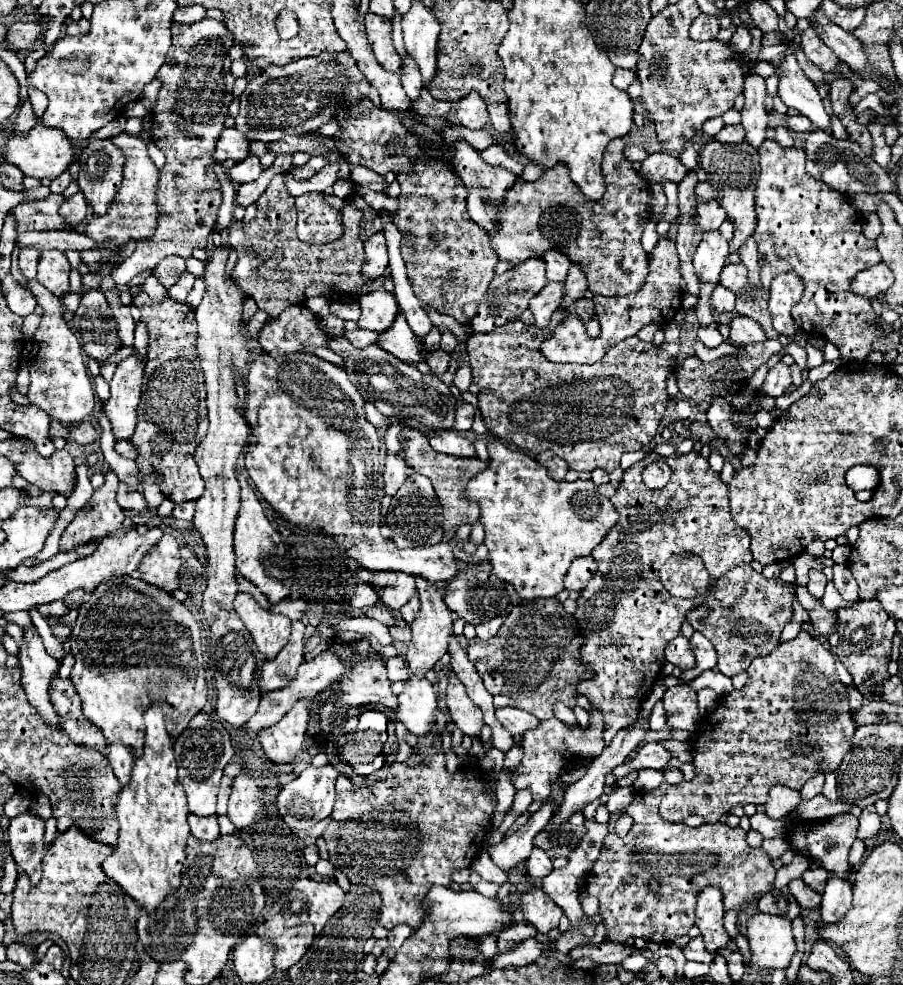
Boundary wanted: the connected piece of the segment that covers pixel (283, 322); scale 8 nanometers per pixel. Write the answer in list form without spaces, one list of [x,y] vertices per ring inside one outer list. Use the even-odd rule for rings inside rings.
[[[291,305],[277,319],[271,319],[263,327],[259,335],[259,345],[271,357],[281,357],[301,351],[301,345],[325,347],[327,335],[319,327],[317,315],[313,315],[303,305]]]

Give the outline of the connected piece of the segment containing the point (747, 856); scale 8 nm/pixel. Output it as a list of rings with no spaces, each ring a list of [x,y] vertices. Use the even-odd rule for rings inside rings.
[[[665,767],[663,775],[663,783],[657,789],[637,791],[627,805],[625,813],[629,813],[635,823],[625,837],[615,835],[613,825],[619,815],[611,815],[601,855],[585,877],[585,893],[599,899],[605,939],[625,943],[629,935],[633,935],[665,943],[687,935],[695,924],[697,893],[707,885],[715,885],[723,891],[725,909],[735,909],[739,905],[745,907],[741,913],[741,931],[745,933],[745,923],[755,913],[757,901],[751,901],[753,895],[765,893],[773,887],[775,869],[771,857],[763,849],[749,847],[741,827],[731,829],[725,823],[707,823],[693,829],[683,823],[665,821],[659,815],[659,801],[667,787],[683,781],[683,773],[675,767]],[[651,881],[659,883],[659,891],[649,887]]]

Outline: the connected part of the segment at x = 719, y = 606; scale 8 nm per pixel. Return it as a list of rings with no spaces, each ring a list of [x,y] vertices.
[[[737,565],[717,579],[711,593],[703,597],[703,603],[687,613],[687,621],[715,645],[719,671],[733,677],[745,671],[755,657],[777,649],[779,635],[793,617],[793,603],[795,585],[785,583],[779,577],[765,579],[749,565]]]

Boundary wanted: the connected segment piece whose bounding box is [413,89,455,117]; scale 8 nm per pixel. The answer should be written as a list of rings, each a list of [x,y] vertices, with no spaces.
[[[423,89],[423,91],[421,91],[421,99],[419,99],[419,101],[413,101],[413,107],[415,107],[415,111],[417,111],[421,117],[445,117],[455,105],[453,105],[453,103],[437,101],[437,99],[429,97],[429,93]]]

